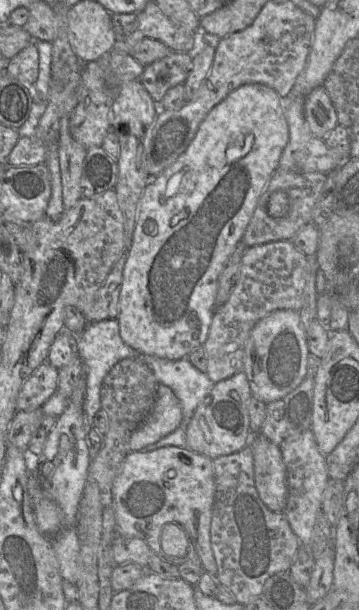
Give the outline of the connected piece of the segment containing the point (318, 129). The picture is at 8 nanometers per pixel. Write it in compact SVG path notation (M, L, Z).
M323 86L314 88L305 98L304 117L313 136L324 139L337 126L333 104Z

